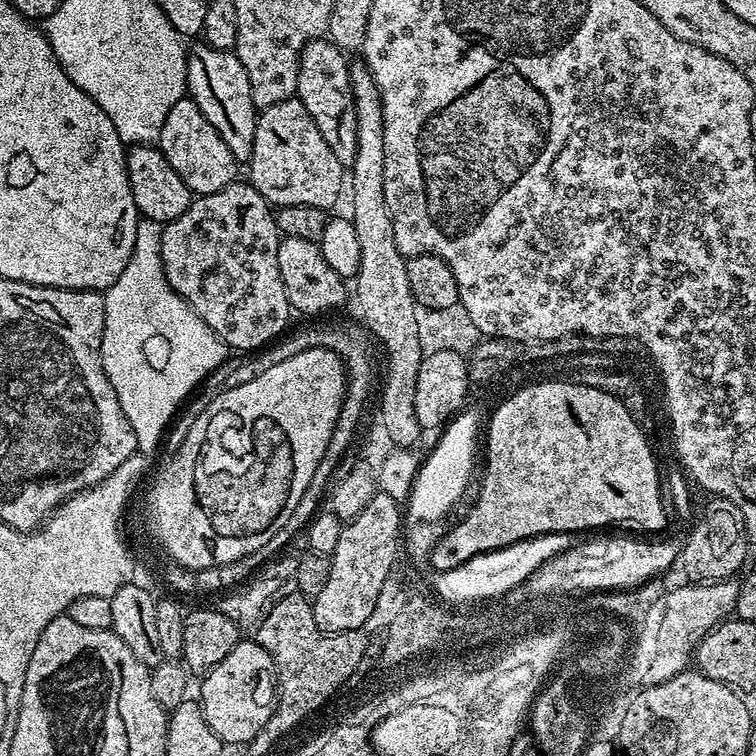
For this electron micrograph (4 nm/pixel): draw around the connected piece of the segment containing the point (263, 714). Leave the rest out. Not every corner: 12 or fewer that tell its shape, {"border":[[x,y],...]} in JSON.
{"border":[[244,638],[203,677],[198,703],[225,745],[276,708],[276,663]]}

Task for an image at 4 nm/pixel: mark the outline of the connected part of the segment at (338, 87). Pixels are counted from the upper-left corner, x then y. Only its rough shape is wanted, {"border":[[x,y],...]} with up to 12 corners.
{"border":[[331,40],[300,52],[295,99],[334,158],[358,150],[345,53]]}

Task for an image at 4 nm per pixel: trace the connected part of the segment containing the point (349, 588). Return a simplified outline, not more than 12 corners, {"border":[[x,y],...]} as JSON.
{"border":[[386,493],[341,527],[312,600],[323,632],[363,629],[402,544]]}

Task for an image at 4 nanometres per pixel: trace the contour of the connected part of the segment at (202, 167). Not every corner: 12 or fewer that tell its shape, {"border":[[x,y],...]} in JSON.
{"border":[[193,99],[170,106],[160,153],[196,196],[238,161]]}

